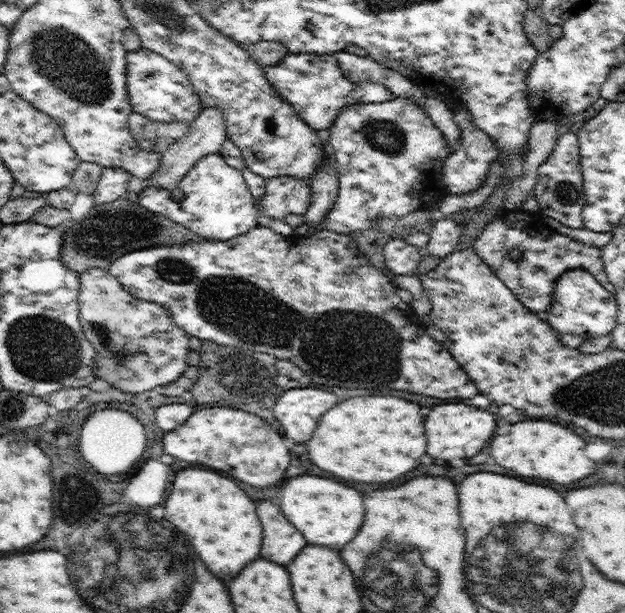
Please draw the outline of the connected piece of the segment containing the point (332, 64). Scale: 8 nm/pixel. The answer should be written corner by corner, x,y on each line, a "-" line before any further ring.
288,53
277,65
264,66
263,69
268,83
281,95
281,99
316,131
330,129
344,107
361,102
384,103
393,99
393,93
383,83
354,83
346,79
334,54

